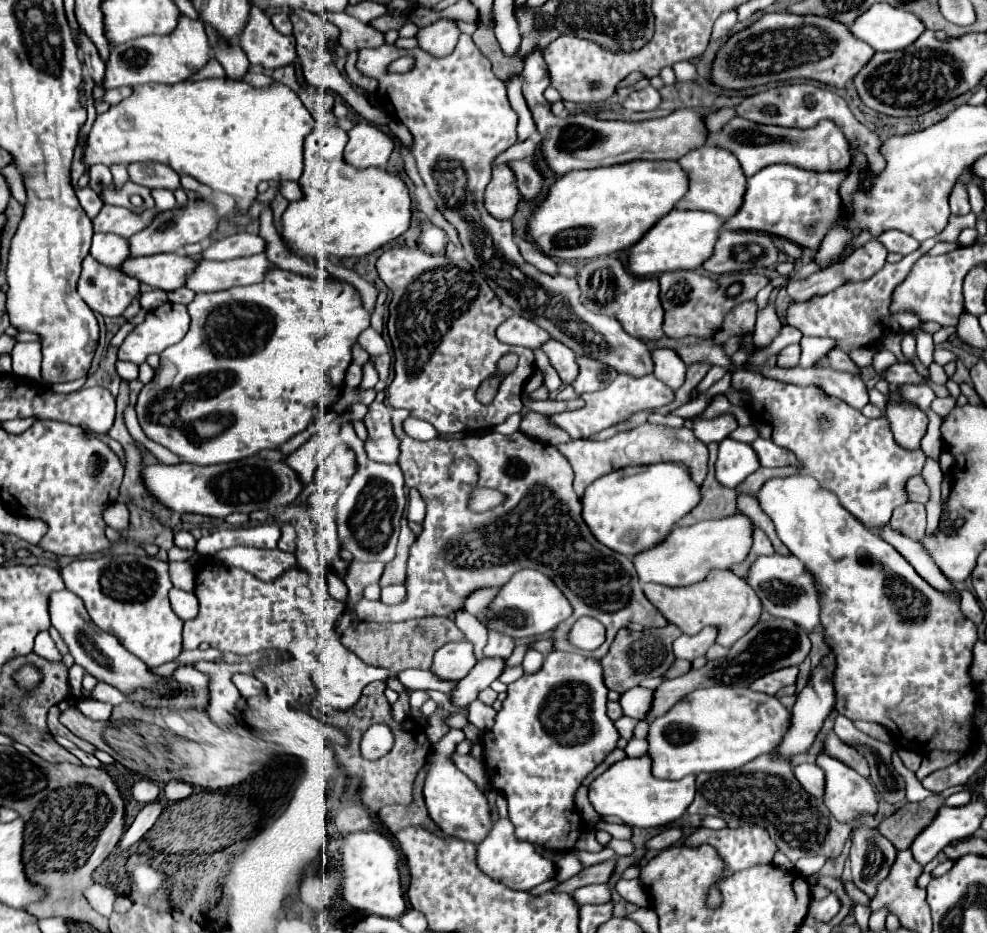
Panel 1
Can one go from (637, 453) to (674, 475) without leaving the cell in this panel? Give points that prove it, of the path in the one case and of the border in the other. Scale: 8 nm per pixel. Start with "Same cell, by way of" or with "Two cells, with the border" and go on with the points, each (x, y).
Two cells, with the border (592, 484), (595, 480), (621, 468), (673, 461), (684, 465), (690, 471), (693, 482), (700, 485)

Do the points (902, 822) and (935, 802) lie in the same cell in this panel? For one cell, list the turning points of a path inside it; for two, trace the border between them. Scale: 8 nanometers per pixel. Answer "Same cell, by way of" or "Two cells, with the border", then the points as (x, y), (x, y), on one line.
Same cell, by way of (920, 813)

